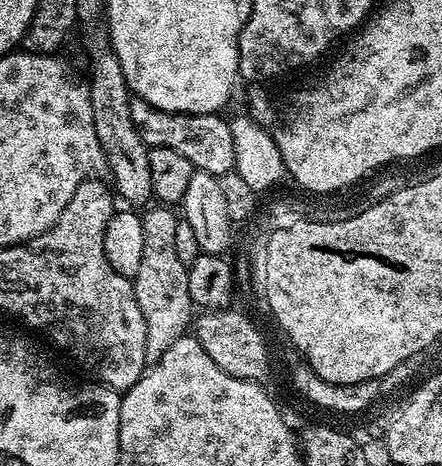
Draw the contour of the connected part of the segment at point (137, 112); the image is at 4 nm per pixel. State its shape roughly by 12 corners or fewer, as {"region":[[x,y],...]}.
{"region":[[133,97],[148,147],[174,148],[207,174],[234,170],[229,119],[175,114]]}

